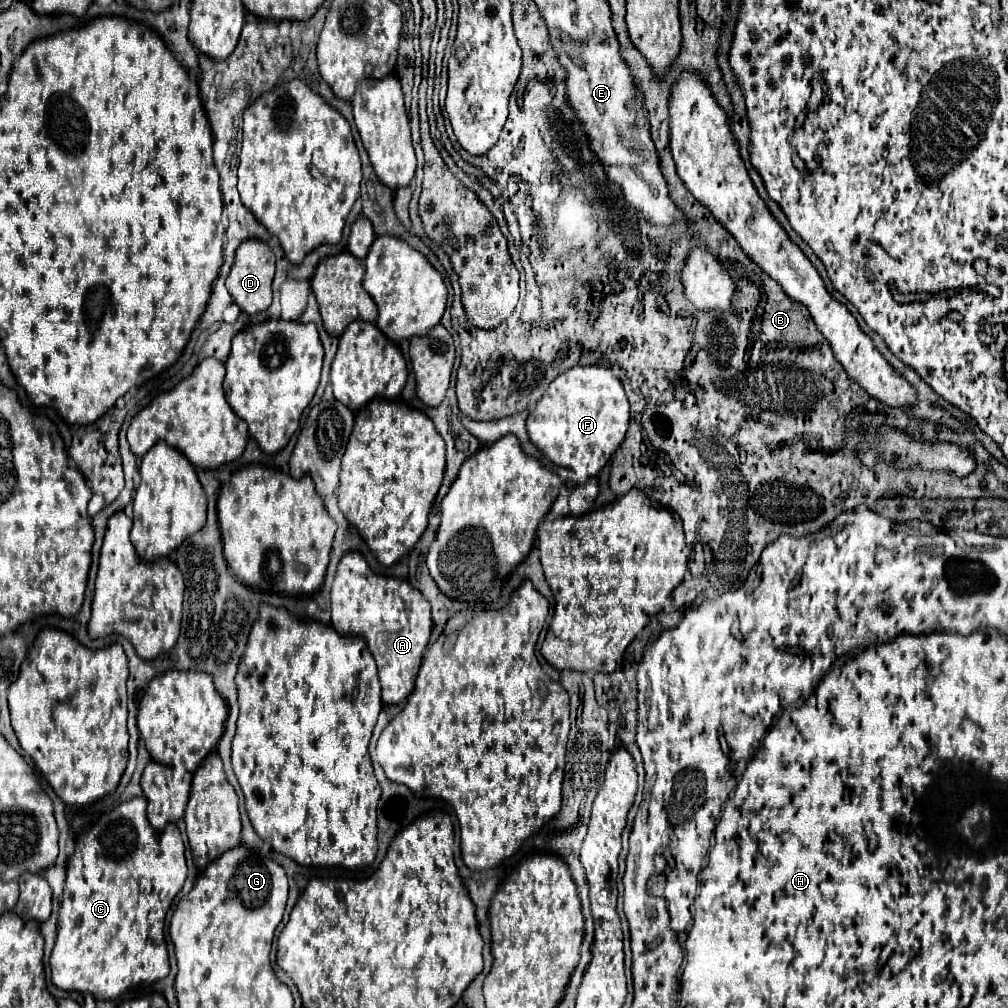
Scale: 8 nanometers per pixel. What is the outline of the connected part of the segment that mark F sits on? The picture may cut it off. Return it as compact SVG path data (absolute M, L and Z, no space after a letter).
M575 366L559 374L543 398L537 402L533 414L527 418L529 440L557 466L573 470L577 476L595 476L621 446L629 426L629 402L621 380L605 366Z

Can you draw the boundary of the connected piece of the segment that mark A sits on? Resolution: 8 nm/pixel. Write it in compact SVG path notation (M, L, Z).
M359 552L343 554L343 558L337 566L333 588L331 588L331 626L341 636L357 636L357 638L363 638L367 642L367 648L377 662L379 682L381 682L381 690L383 690L381 692L383 704L399 704L399 702L407 700L407 696L413 692L415 676L419 672L421 658L423 658L423 652L427 648L431 628L433 628L429 612L431 612L429 602L407 580L387 578L387 576L375 574L367 566L365 558Z

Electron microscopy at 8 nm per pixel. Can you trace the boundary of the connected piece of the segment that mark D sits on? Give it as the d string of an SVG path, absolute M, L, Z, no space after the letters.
M245 240L245 244L241 244L237 248L235 264L233 264L229 278L227 278L227 290L233 296L235 304L243 312L247 312L247 314L263 312L271 306L273 274L275 274L275 256L273 256L271 248L261 240Z

